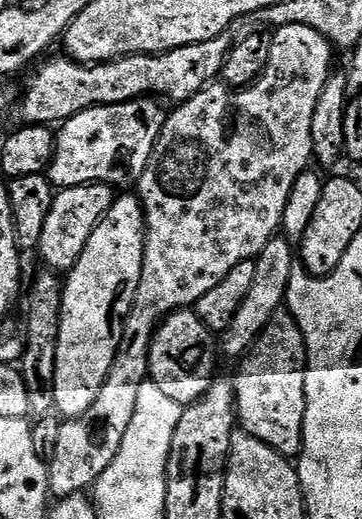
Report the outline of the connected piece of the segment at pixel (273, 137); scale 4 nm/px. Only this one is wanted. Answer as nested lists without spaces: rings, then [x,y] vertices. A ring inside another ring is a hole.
[[[290,25],[274,30],[271,39],[271,50],[269,51],[269,63],[263,68],[263,74],[256,79],[254,85],[250,87],[239,87],[232,91],[226,84],[212,83],[203,89],[193,99],[176,104],[175,110],[167,113],[167,122],[163,124],[161,135],[155,144],[153,155],[137,182],[137,196],[139,202],[143,204],[143,214],[147,220],[147,234],[145,235],[145,255],[143,256],[143,270],[141,271],[141,283],[137,287],[137,295],[133,299],[133,307],[127,316],[127,322],[121,335],[121,343],[117,351],[117,359],[113,359],[113,367],[109,371],[109,379],[105,379],[105,387],[101,387],[101,395],[97,395],[97,403],[89,407],[89,411],[78,419],[67,419],[62,422],[63,426],[59,430],[54,430],[54,446],[52,457],[47,466],[50,487],[50,496],[55,499],[66,498],[75,494],[82,494],[94,486],[95,481],[117,459],[117,451],[121,451],[121,439],[125,439],[125,431],[129,431],[129,422],[133,419],[133,411],[137,407],[137,395],[141,391],[141,383],[149,379],[149,351],[155,338],[155,331],[163,324],[170,313],[178,313],[180,309],[191,309],[203,298],[206,293],[213,291],[237,263],[254,261],[260,251],[273,239],[282,226],[282,217],[285,215],[285,205],[289,200],[289,193],[293,189],[293,183],[302,173],[309,169],[313,158],[313,111],[317,111],[317,99],[321,99],[321,91],[325,91],[325,83],[331,78],[333,66],[331,66],[331,52],[333,46],[330,41],[326,41],[313,27],[301,27],[300,25]]]

